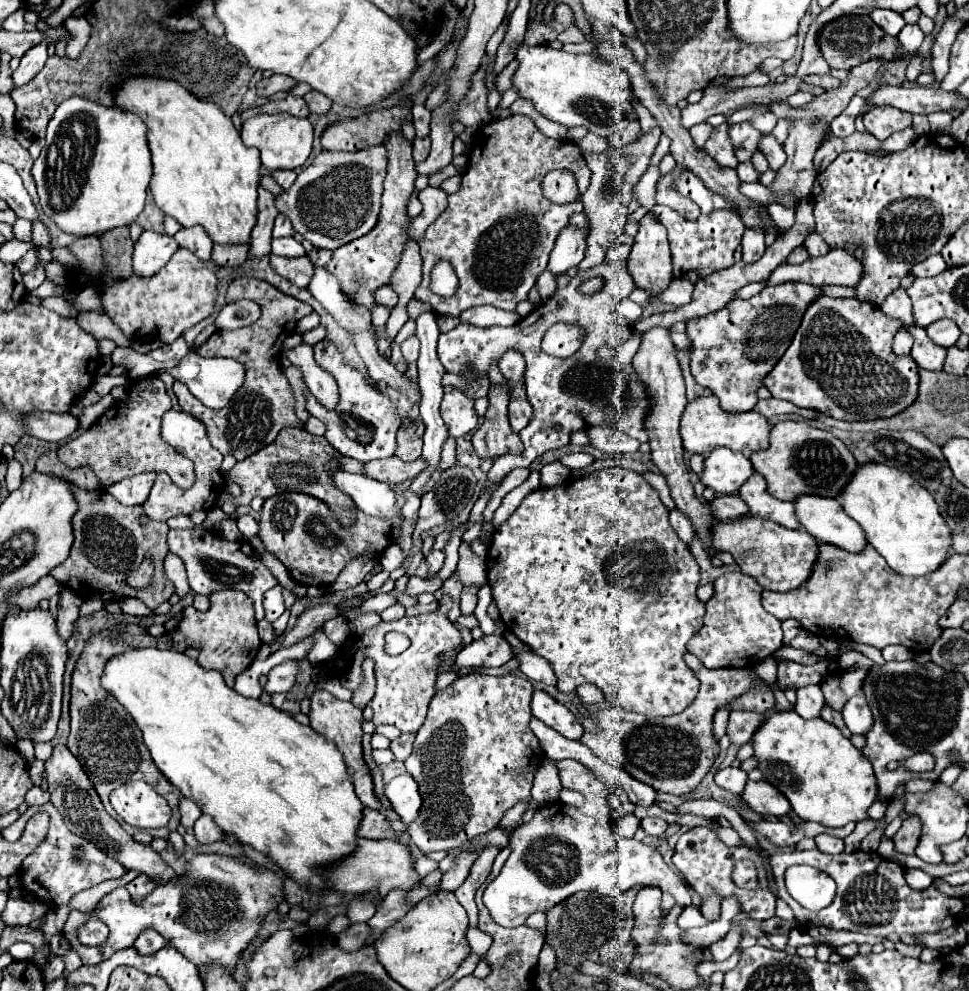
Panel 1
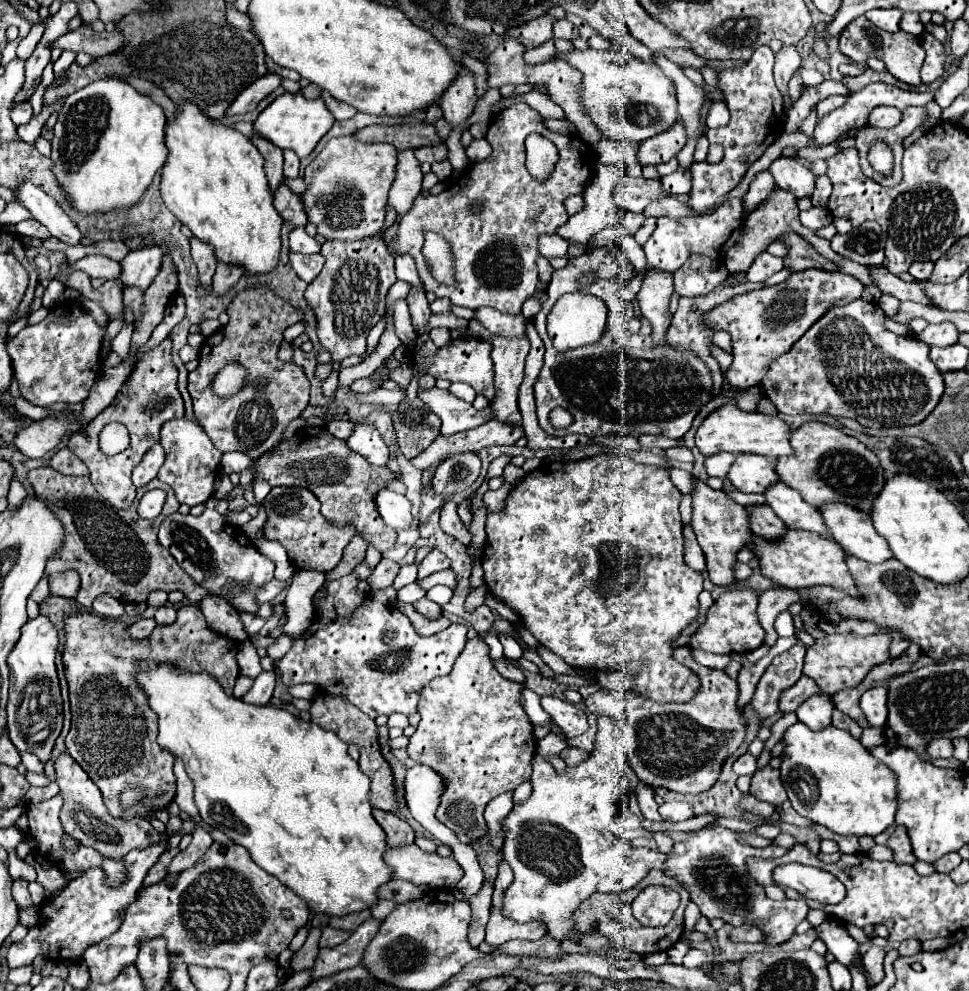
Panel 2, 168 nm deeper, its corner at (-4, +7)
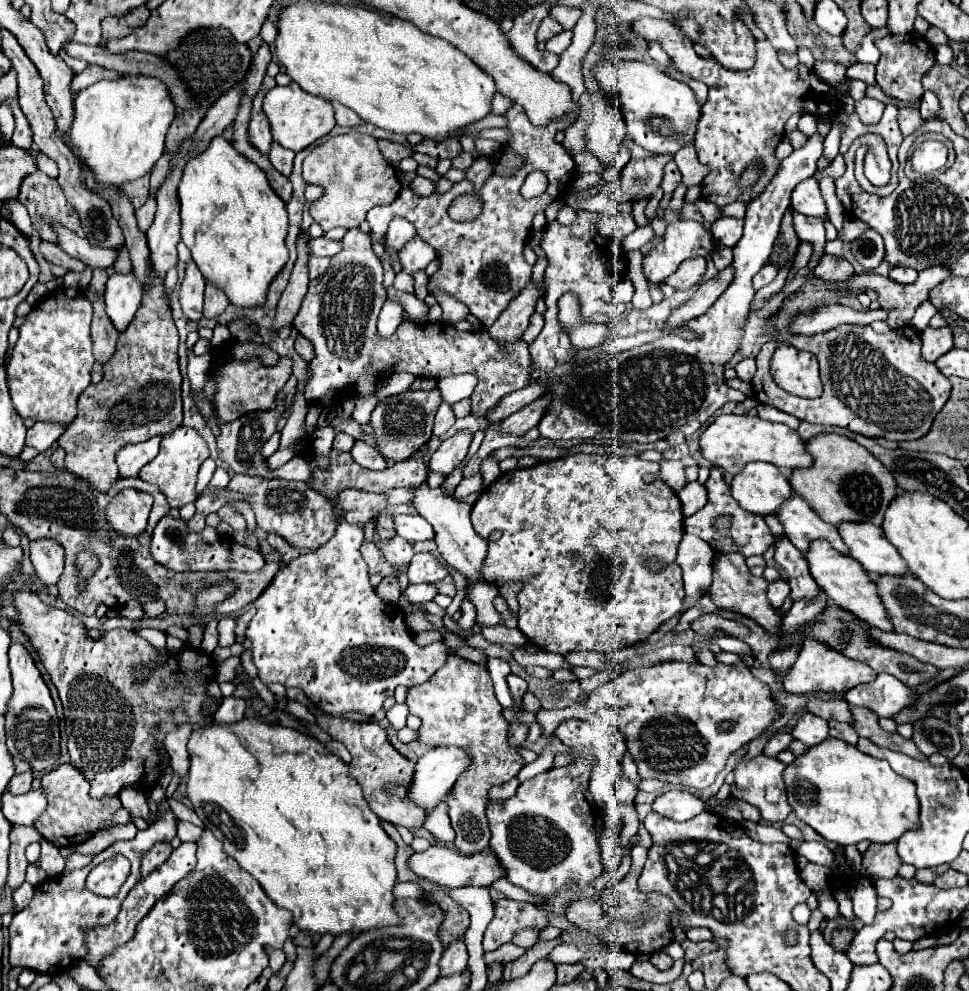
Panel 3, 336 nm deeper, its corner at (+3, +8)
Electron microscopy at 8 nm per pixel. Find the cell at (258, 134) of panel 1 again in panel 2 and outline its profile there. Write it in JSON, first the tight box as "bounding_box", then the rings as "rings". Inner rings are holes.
{"bounding_box":[253,93,335,159],"rings":[[[283,93],[267,109],[259,113],[253,127],[255,127],[255,133],[269,139],[279,149],[291,149],[303,159],[315,149],[319,139],[333,127],[333,123],[335,123],[335,117],[329,113],[321,97],[307,99],[303,97],[303,93]]]}

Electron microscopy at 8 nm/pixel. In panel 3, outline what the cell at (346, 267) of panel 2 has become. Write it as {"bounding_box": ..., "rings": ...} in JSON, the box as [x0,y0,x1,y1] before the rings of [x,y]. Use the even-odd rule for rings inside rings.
{"bounding_box":[294,228,528,414],"rings":[[[352,228],[346,232],[342,238],[342,250],[330,258],[328,270],[316,278],[310,280],[308,292],[302,300],[302,306],[294,318],[294,328],[308,338],[314,344],[314,358],[310,360],[310,378],[306,384],[304,396],[312,402],[320,400],[328,388],[336,390],[346,390],[348,386],[356,384],[358,374],[370,366],[370,372],[374,378],[388,378],[394,372],[410,372],[418,378],[444,378],[460,372],[470,372],[478,378],[478,384],[470,396],[472,400],[472,414],[484,414],[484,410],[490,410],[504,394],[520,390],[528,384],[528,380],[522,380],[522,364],[510,364],[508,350],[502,346],[496,346],[492,338],[486,332],[458,332],[450,324],[400,324],[398,328],[398,338],[388,338],[382,340],[376,332],[376,310],[382,308],[384,304],[384,294],[386,290],[382,288],[382,260],[374,254],[370,246],[368,234],[360,232],[358,228]]]}

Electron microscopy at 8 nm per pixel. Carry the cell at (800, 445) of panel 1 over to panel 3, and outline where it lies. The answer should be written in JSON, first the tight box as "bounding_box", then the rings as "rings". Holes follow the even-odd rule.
{"bounding_box":[790,434,896,526],"rings":[[[818,434],[806,442],[806,452],[814,458],[810,468],[796,468],[790,474],[792,490],[804,498],[816,514],[830,524],[842,520],[872,522],[880,526],[888,502],[896,496],[896,480],[858,442],[838,434]]]}

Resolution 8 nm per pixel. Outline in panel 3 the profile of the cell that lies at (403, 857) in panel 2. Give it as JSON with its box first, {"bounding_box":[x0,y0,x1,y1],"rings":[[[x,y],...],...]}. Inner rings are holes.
{"bounding_box":[408,846,504,888],"rings":[[[430,846],[424,852],[414,852],[408,858],[408,868],[424,880],[430,880],[438,886],[448,886],[448,888],[458,888],[458,886],[490,886],[496,878],[504,876],[502,866],[498,866],[496,856],[490,850],[484,850],[474,856],[462,856],[456,850],[450,850],[446,846]]]}

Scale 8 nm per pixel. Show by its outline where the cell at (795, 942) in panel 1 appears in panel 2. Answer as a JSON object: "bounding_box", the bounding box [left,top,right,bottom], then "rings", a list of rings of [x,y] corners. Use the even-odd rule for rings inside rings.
{"bounding_box":[817,919,857,965],"rings":[[[827,919],[817,927],[817,935],[825,941],[827,951],[835,955],[835,959],[843,965],[853,963],[855,951],[857,951],[857,941],[847,935],[847,929],[841,923],[835,923],[835,919]]]}

